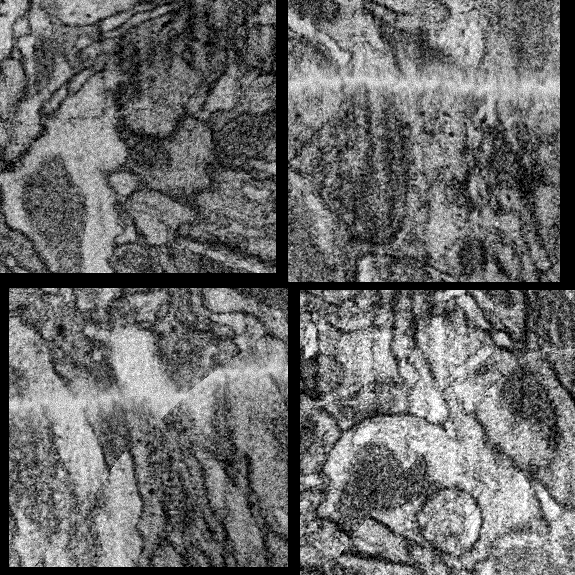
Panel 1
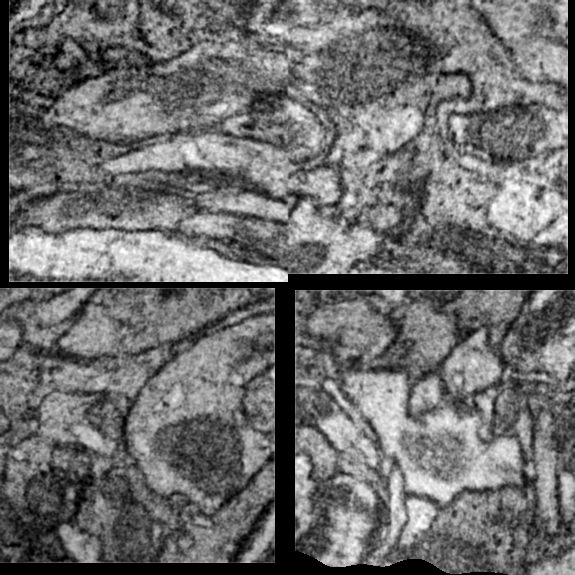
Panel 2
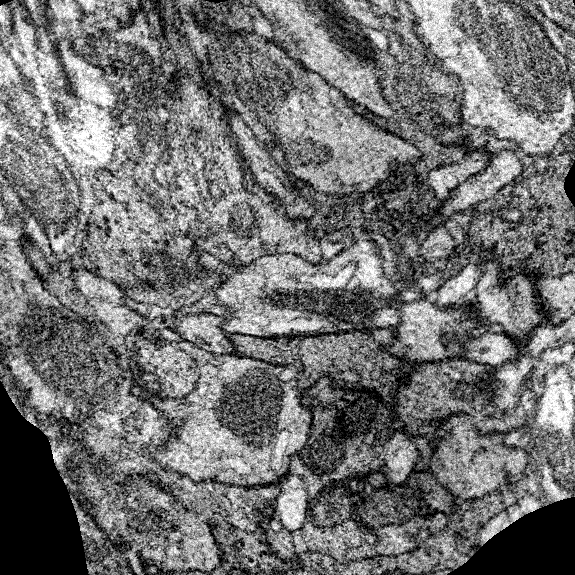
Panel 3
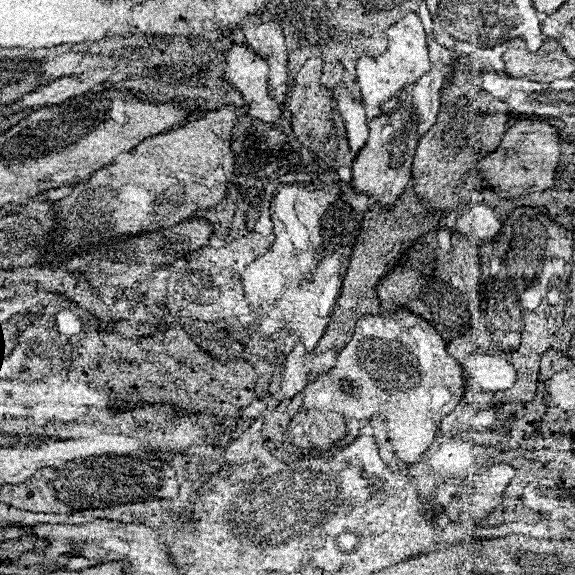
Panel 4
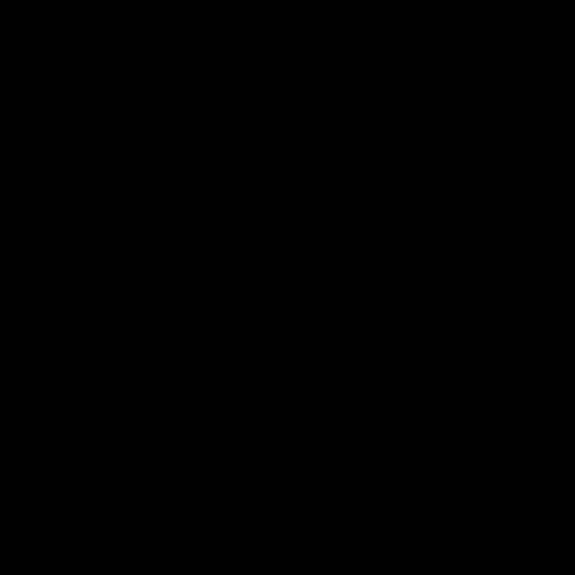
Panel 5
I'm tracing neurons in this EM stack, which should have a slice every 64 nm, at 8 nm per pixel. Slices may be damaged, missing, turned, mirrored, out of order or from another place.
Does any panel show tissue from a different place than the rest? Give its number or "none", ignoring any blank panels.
none

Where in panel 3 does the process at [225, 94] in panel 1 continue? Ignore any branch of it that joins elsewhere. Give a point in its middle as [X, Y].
[400, 457]

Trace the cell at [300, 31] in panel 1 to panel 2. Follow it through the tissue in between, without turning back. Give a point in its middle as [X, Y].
[305, 259]

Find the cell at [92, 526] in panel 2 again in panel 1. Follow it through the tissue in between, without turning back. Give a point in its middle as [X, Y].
[264, 119]

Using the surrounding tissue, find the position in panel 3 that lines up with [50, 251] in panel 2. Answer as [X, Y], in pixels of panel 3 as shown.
[464, 93]

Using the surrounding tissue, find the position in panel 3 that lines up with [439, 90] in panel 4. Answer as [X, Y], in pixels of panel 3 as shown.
[532, 354]

